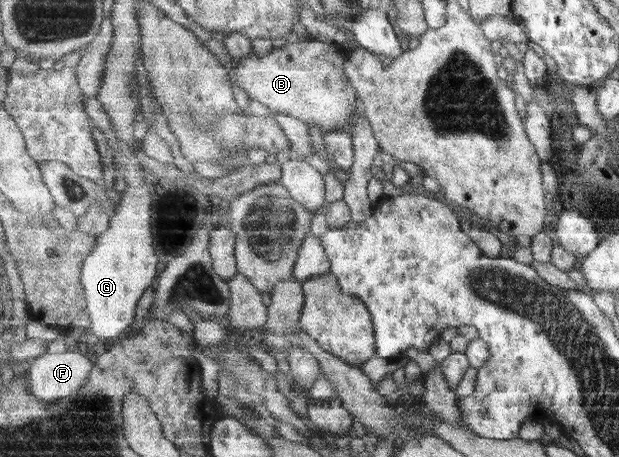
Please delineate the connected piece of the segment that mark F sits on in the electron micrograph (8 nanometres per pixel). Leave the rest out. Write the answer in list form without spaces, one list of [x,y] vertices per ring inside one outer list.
[[[72,349],[41,355],[31,361],[31,393],[43,402],[75,396],[87,384],[94,366],[86,353]]]

